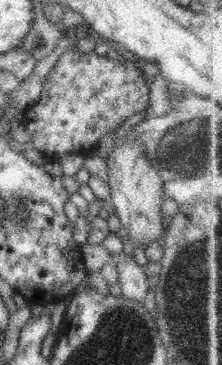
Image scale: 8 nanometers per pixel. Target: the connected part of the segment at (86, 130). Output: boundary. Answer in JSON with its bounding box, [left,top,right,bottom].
[21,46,149,156]

